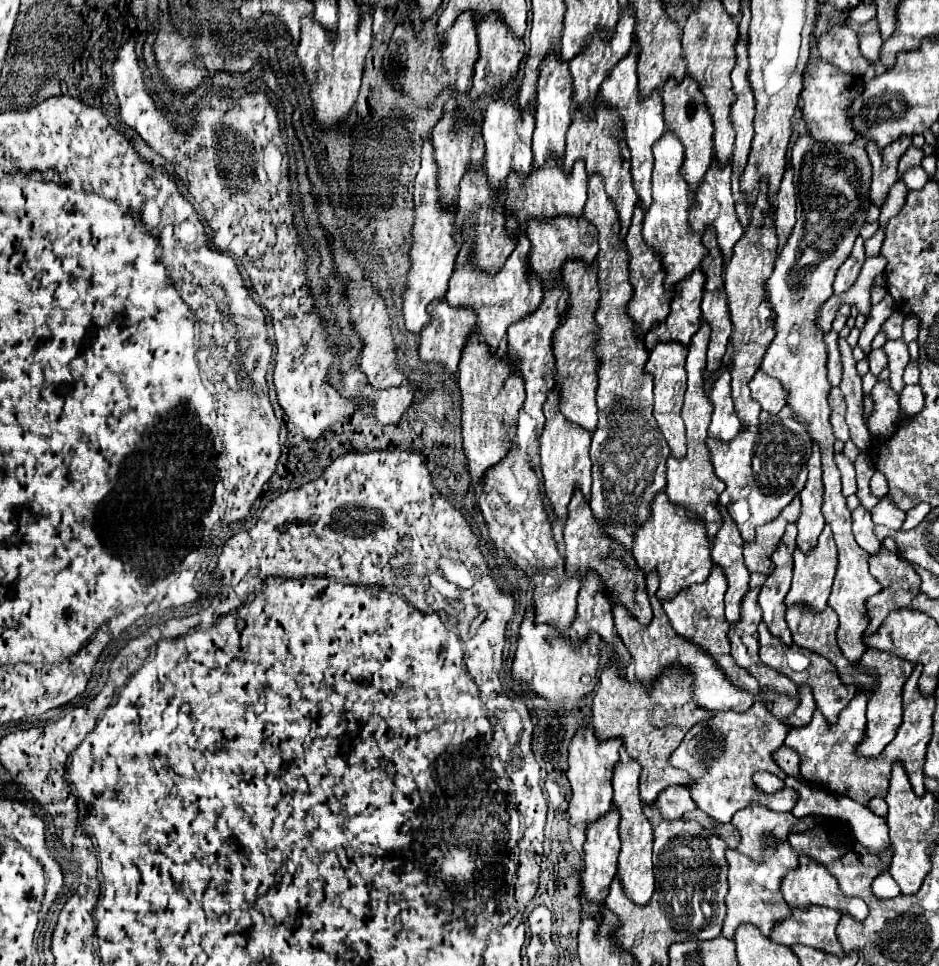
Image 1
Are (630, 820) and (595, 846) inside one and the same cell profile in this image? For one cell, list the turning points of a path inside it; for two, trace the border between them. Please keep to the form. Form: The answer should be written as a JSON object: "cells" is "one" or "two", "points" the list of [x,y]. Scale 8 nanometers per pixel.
{"cells":"two","points":[[612,805],[615,805],[618,808],[618,811],[620,812],[619,834],[622,844],[618,859],[618,872],[616,873],[616,875]]}

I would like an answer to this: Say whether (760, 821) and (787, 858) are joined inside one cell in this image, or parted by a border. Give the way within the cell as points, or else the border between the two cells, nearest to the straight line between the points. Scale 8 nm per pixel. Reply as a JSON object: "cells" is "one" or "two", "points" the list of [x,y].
{"cells":"two","points":[[773,847],[777,845],[779,842],[785,841],[786,839]]}

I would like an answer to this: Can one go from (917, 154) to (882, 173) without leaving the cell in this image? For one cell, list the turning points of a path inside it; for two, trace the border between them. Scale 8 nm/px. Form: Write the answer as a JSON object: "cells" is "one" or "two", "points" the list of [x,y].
{"cells":"two","points":[[901,176],[898,173],[900,157],[903,156],[903,154],[912,145]]}

